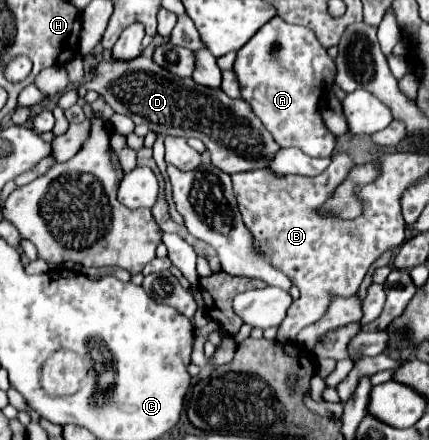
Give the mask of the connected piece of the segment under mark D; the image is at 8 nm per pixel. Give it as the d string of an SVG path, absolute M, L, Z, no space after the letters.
M147 55L131 61L99 63L99 75L87 83L87 89L103 95L115 113L127 115L135 125L147 125L161 135L201 139L211 155L211 163L227 175L267 169L269 159L281 149L243 99L229 99L221 89L199 87L193 79L179 79Z

